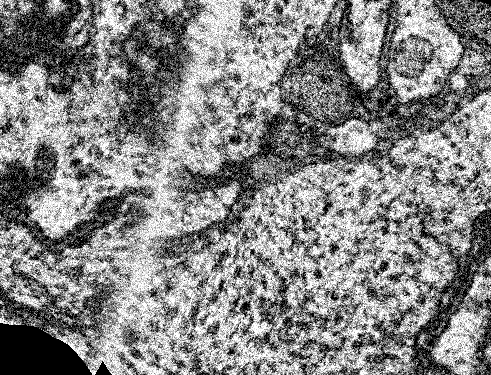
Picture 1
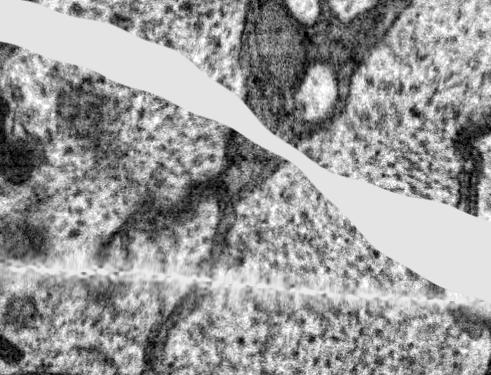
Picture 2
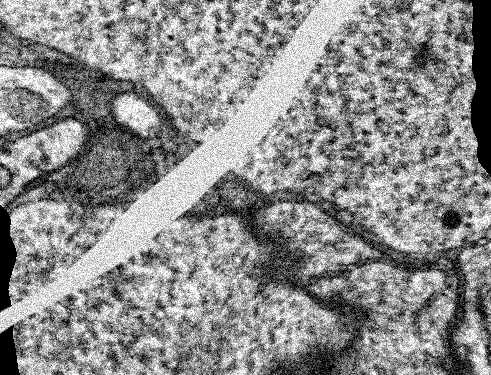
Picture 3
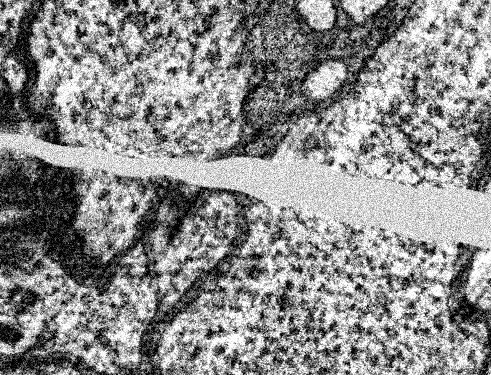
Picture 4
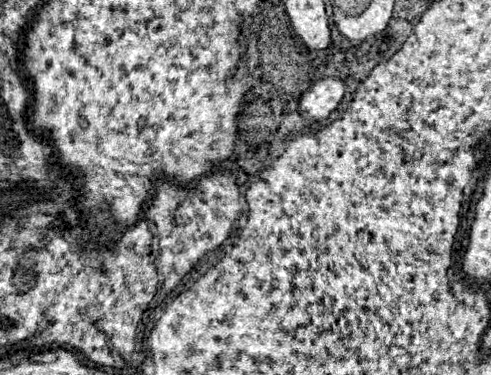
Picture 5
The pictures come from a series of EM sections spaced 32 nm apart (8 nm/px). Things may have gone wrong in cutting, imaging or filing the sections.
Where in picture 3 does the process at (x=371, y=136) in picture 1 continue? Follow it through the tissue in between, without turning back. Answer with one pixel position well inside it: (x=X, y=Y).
(x=130, y=110)

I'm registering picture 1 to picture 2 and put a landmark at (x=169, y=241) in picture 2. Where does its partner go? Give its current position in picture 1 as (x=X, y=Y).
(x=194, y=194)

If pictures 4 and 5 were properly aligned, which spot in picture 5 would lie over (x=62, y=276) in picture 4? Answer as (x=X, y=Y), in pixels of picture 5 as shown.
(x=66, y=253)

